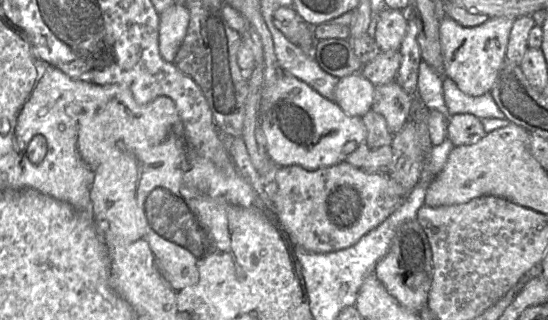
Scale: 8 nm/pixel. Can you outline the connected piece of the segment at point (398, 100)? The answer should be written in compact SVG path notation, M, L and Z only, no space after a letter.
M394 79L375 86L372 109L385 118L389 131L396 134L408 121L412 100L413 96Z

